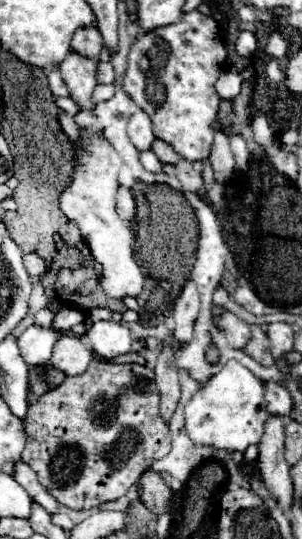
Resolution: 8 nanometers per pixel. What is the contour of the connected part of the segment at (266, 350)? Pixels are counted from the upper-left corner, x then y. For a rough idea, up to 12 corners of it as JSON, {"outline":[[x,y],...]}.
{"outline":[[260,326],[244,348],[262,366],[274,366],[270,340]]}

